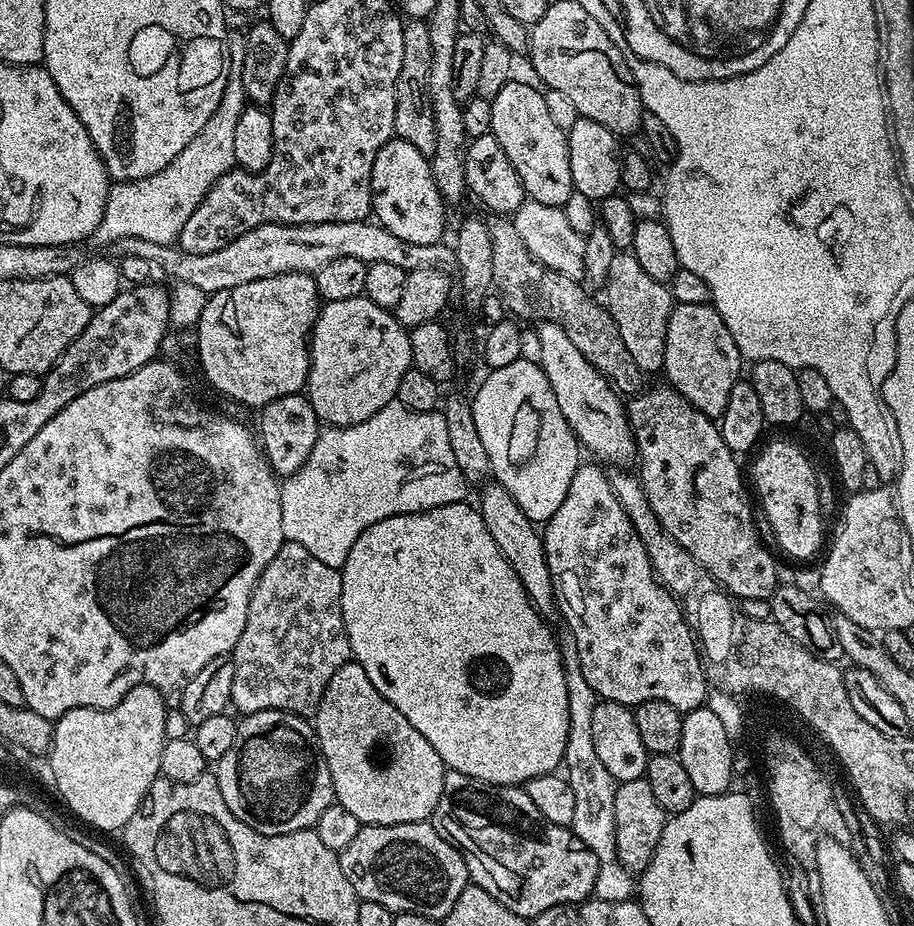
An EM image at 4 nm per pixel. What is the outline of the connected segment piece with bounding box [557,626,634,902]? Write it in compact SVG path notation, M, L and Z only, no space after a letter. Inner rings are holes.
M566 626L557 631L557 644L562 654L563 670L566 674L567 702L570 709L570 730L567 731L566 750L562 761L565 775L574 793L574 822L570 830L598 858L599 874L595 884L595 897L608 902L624 901L633 895L634 882L631 875L621 867L617 858L614 799L618 782L599 761L598 754L594 751L591 733L591 719L594 718L594 707L599 697L582 675L577 642L573 632Z

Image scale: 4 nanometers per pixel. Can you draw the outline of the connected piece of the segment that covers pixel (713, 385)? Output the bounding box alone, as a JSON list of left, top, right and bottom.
[662,303,744,419]

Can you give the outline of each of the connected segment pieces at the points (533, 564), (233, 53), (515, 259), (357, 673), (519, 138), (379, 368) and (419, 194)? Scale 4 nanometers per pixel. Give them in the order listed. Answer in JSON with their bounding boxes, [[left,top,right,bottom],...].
[[478,482,558,618],[91,31,246,245],[486,214,646,398],[314,662,446,826],[490,78,574,208],[306,295,412,428],[372,138,446,244]]

